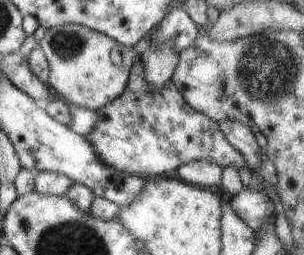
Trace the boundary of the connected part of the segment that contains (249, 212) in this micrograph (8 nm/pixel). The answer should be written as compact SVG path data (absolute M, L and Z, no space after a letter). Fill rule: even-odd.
M242 188L242 191L231 197L229 204L255 232L264 222L276 218L274 203L257 189Z

